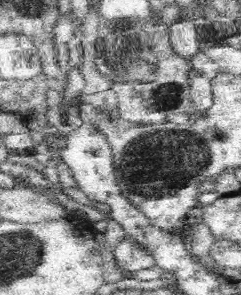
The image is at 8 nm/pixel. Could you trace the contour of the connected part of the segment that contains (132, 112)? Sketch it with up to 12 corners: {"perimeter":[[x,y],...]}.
{"perimeter":[[111,81],[119,118],[137,126],[165,123],[132,83]]}

